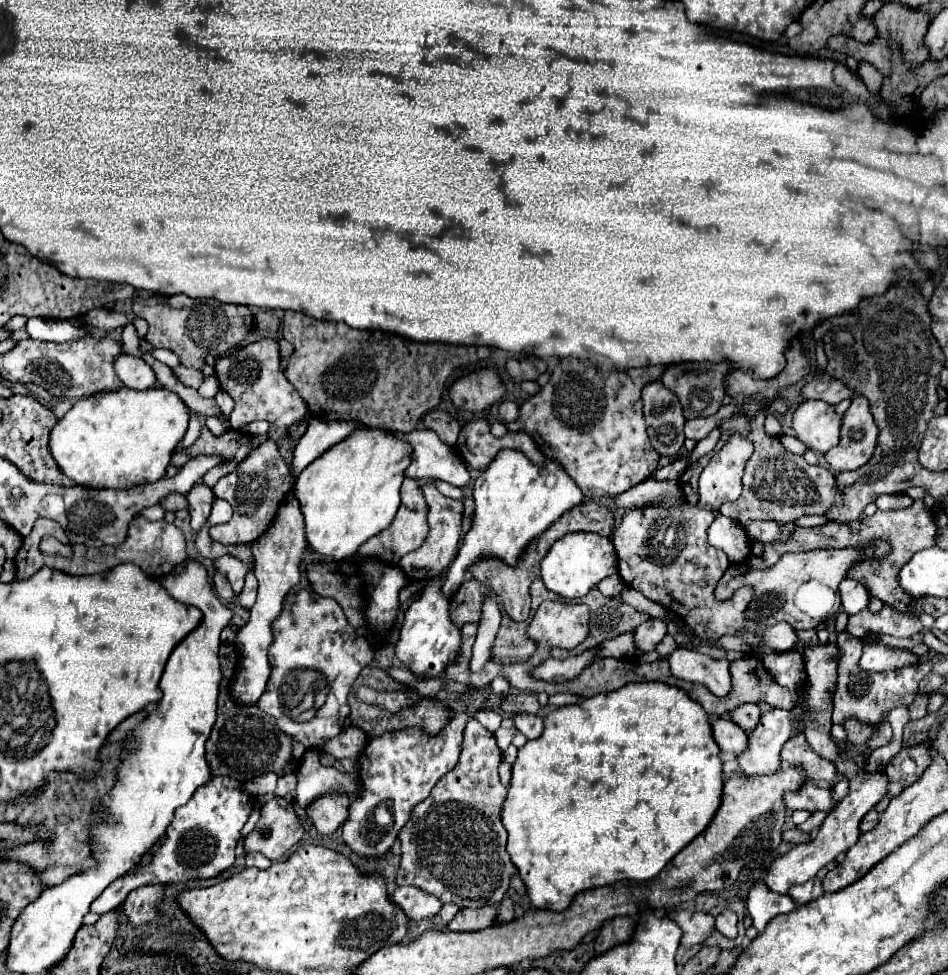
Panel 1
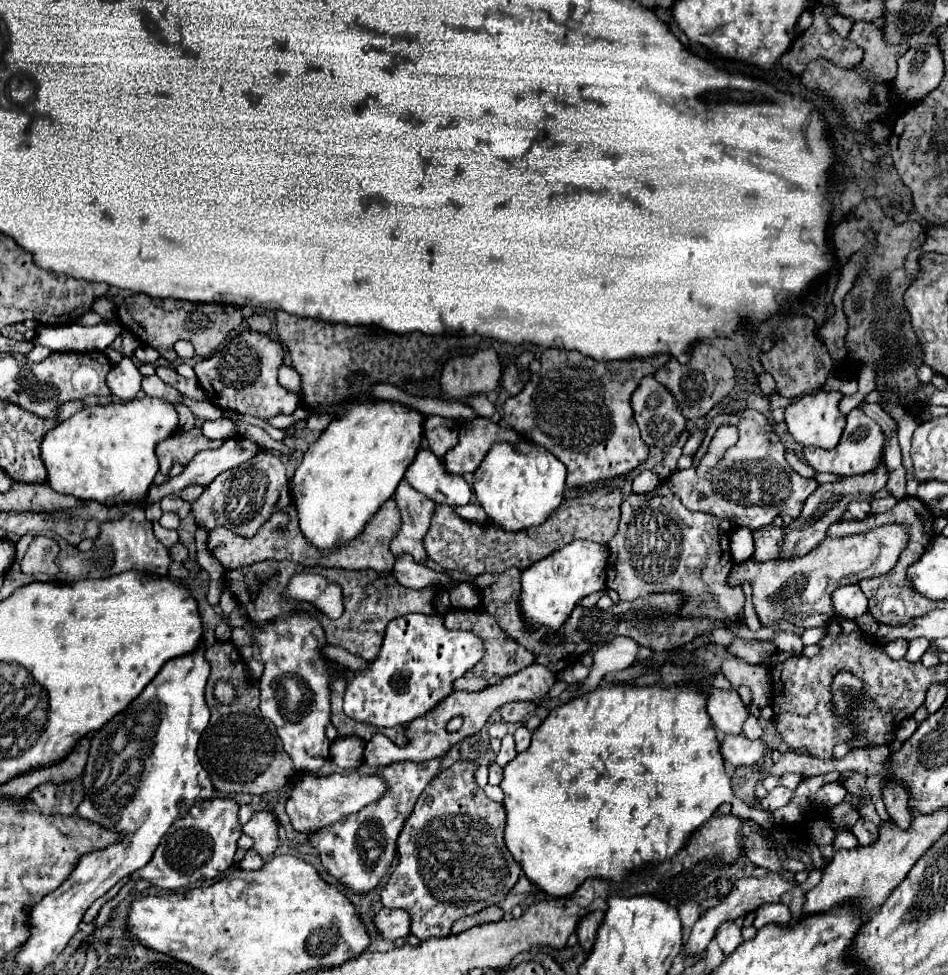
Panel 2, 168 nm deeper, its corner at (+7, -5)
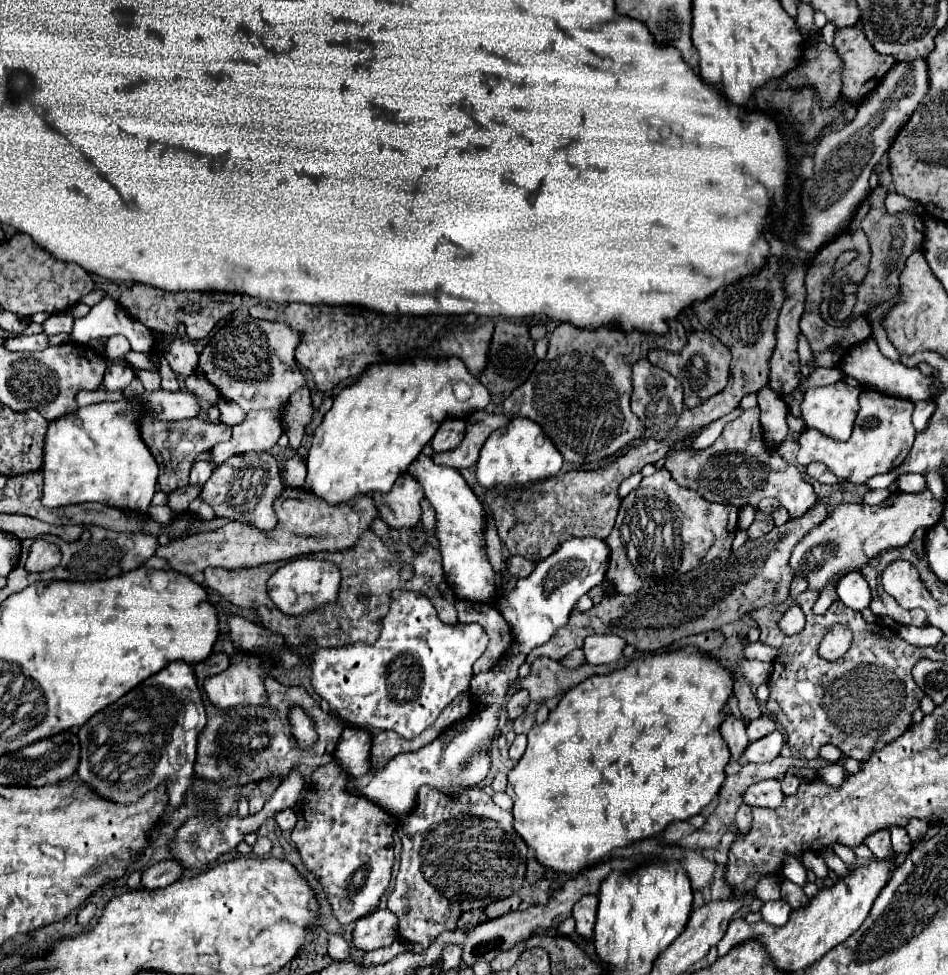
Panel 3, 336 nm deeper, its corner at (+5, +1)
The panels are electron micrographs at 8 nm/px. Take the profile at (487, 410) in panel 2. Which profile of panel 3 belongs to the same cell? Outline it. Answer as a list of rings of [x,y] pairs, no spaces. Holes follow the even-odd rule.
[[[414,357],[402,363],[370,365],[358,381],[334,397],[332,409],[318,425],[306,457],[306,489],[332,505],[372,491],[390,491],[444,419],[454,415],[464,419],[474,411],[482,411],[488,403],[488,389],[468,373],[458,357]],[[462,379],[472,391],[466,401],[458,401],[454,395],[454,383]]]

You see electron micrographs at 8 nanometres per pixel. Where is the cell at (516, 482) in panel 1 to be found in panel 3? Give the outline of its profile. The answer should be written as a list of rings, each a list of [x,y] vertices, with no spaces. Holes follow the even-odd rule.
[[[514,417],[510,425],[494,431],[488,437],[486,445],[480,451],[476,477],[478,477],[478,483],[486,489],[494,485],[526,487],[540,479],[558,475],[562,469],[562,463],[564,463],[562,455],[558,453],[558,449],[554,449],[554,443],[550,441],[550,437],[546,437],[546,433],[542,433],[542,427],[536,421],[526,421],[526,417]]]

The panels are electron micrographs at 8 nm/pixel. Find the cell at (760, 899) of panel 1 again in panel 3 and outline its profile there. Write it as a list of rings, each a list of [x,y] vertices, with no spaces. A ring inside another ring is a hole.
[[[766,901],[760,909],[762,913],[762,919],[774,927],[782,927],[786,921],[788,921],[788,915],[790,915],[790,905],[786,901]]]

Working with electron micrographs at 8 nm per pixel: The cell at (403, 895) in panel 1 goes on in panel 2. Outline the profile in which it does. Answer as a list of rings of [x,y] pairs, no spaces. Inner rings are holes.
[[[382,907],[376,915],[376,927],[380,929],[382,937],[388,941],[394,941],[398,937],[406,937],[410,931],[410,919],[408,919],[408,911],[400,911],[400,909],[388,909]]]

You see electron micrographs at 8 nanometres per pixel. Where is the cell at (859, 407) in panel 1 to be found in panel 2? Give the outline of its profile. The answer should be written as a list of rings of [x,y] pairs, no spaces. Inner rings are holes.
[[[855,408],[846,415],[846,429],[844,429],[844,435],[842,435],[838,447],[830,449],[830,451],[806,447],[804,457],[806,457],[808,465],[812,465],[816,471],[834,473],[834,475],[840,475],[840,477],[862,475],[862,473],[872,471],[880,463],[882,445],[884,445],[884,433],[882,433],[880,425],[874,423],[870,417],[866,417],[859,408]]]

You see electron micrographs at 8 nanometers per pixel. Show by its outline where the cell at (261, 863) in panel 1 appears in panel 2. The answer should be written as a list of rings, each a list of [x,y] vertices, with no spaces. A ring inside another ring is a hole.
[[[248,851],[246,857],[240,861],[238,867],[240,867],[240,869],[246,869],[246,871],[256,871],[256,869],[262,869],[262,865],[264,865],[262,857],[256,855],[254,851]]]

